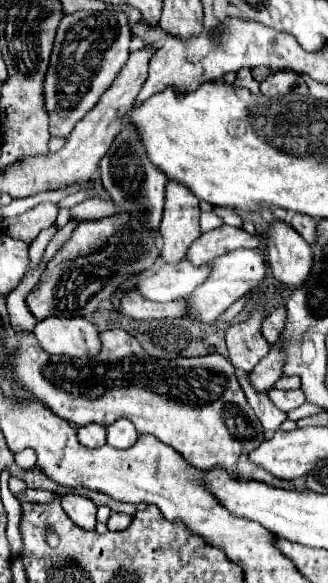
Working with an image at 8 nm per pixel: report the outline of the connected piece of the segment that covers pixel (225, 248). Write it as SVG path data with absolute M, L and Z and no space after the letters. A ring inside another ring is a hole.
M221 225L219 229L207 231L203 233L187 251L187 261L193 265L205 265L209 263L213 257L231 253L235 249L241 247L249 247L255 249L259 245L259 237L257 235L249 235L243 229L237 227L229 227L229 225Z

